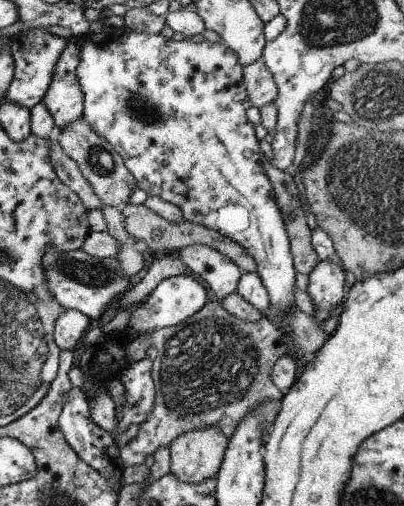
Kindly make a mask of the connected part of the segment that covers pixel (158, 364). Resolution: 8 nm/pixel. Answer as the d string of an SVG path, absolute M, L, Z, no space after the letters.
M213 301L211 303L206 302L200 311L197 311L197 313L189 317L184 323L182 322L175 326L160 328L159 330L152 330L147 337L141 334L138 337L133 338L129 342L129 345L125 347L125 361L127 361L127 364L144 359L147 348L153 348L155 351L150 374L153 389L155 391L155 399L153 399L151 413L149 413L149 415L145 417L145 421L139 425L139 430L135 433L135 437L133 437L131 441L127 441L127 445L123 445L123 447L118 449L118 455L122 466L143 465L147 455L153 455L159 447L169 447L171 441L175 440L179 435L187 433L187 431L193 431L193 429L201 429L201 427L217 427L217 429L223 433L224 437L229 439L229 437L233 435L237 423L239 423L245 415L249 415L257 405L261 405L261 403L265 403L265 401L275 401L279 403L282 399L282 394L271 382L270 374L273 365L275 365L282 356L285 356L285 351L287 351L287 343L285 343L286 336L286 331L271 316L269 316L269 314L263 314L258 321L248 323L229 315L229 313L226 313L221 308L219 301Z

